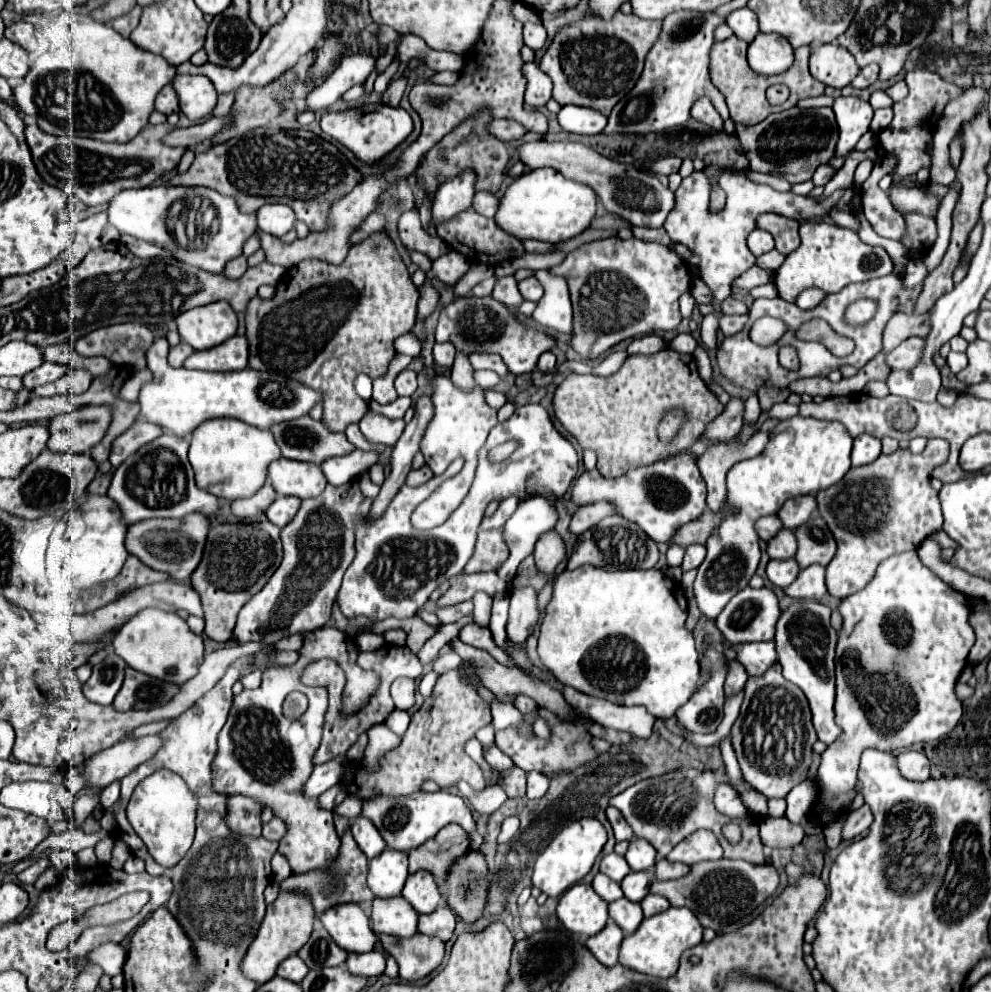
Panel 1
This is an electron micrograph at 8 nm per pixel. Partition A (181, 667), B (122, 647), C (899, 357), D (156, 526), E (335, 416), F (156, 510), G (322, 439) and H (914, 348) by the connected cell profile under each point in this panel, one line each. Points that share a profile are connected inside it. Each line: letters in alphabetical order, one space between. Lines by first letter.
A B
C H
D
E
F
G

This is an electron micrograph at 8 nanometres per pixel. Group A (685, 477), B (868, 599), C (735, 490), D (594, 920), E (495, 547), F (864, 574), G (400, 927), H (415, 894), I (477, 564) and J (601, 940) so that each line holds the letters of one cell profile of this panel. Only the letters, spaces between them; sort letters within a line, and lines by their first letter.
A
B
C
D
E I
F
G
H
J

